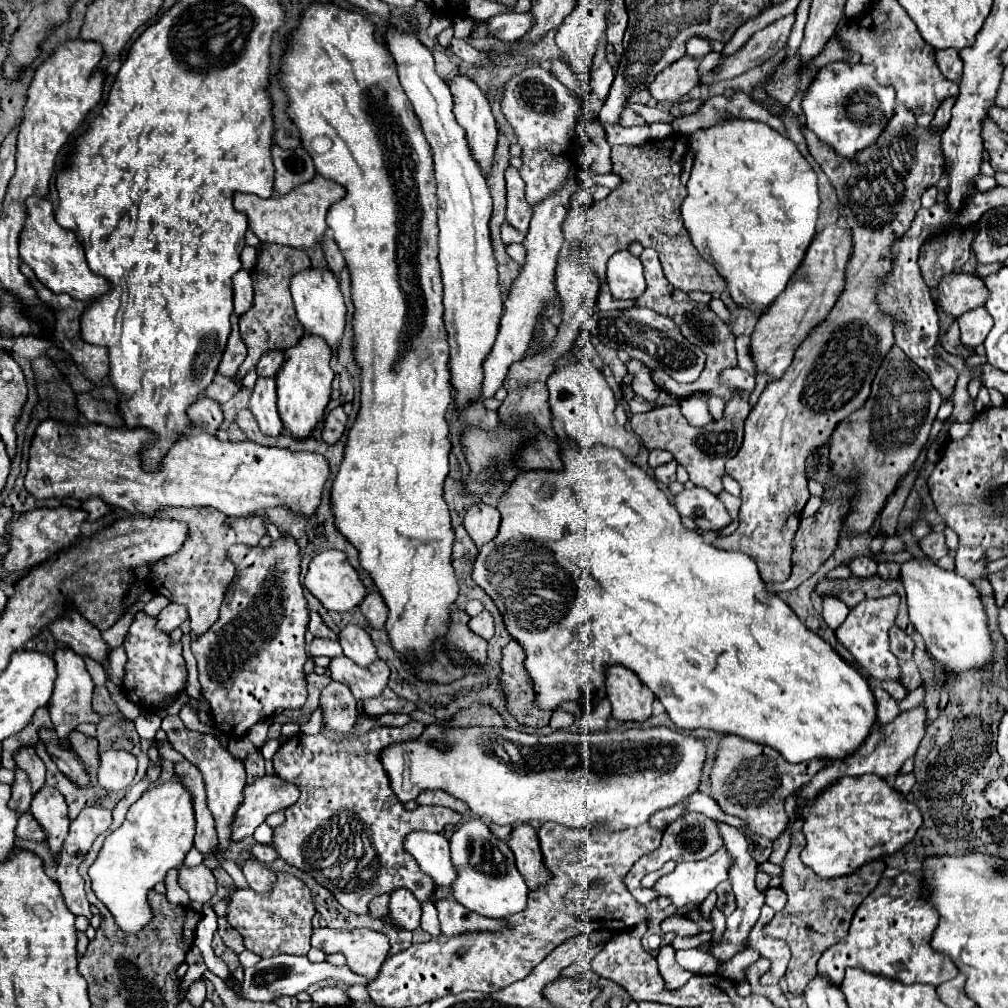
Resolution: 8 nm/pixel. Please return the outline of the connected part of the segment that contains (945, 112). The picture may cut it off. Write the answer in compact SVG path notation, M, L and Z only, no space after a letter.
M946 98L946 102L942 102L942 106L936 110L934 120L932 120L934 128L938 128L938 126L942 126L942 124L946 124L950 120L950 110L952 110L954 102L956 102L956 98Z

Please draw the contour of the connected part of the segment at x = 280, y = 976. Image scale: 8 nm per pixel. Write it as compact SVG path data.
M280 954L272 958L262 958L256 966L246 968L244 984L242 984L242 998L246 1000L262 1000L262 1002L272 1002L278 996L296 996L298 992L306 990L308 986L322 982L326 978L334 978L342 984L368 984L366 978L354 974L348 966L332 966L328 962L314 964L306 956L290 956L290 954Z

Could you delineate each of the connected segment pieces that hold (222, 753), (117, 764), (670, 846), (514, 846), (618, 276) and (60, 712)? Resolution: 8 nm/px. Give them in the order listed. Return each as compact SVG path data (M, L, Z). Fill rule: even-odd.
M186 736L184 742L186 746L174 746L188 762L192 762L204 776L206 782L206 794L208 794L208 808L214 814L216 820L216 834L218 834L218 848L220 850L230 850L230 822L234 822L236 808L242 804L242 790L246 786L246 772L244 764L238 762L228 750L220 746L220 742L214 736Z
M108 750L100 754L98 786L110 792L124 790L136 776L136 758L124 750Z
M688 812L688 814L682 814L680 818L676 818L666 830L664 830L664 836L662 836L662 844L660 848L656 848L654 852L648 852L646 856L642 856L634 866L632 870L626 874L626 888L630 890L630 894L640 902L640 904L650 904L652 900L658 898L658 892L656 890L648 890L642 886L642 878L658 868L662 868L668 860L674 860L674 862L686 862L686 860L704 860L708 856L712 856L720 846L722 846L722 836L720 836L720 830L718 830L718 824L714 820L710 820L708 816L700 814L700 812Z
M518 824L512 826L512 832L508 836L508 846L516 856L516 866L520 874L524 876L528 888L538 888L550 878L548 870L542 864L542 852L540 852L540 842L536 836L536 828L532 824Z
M620 250L612 254L612 258L608 260L606 284L614 298L636 300L646 290L642 262L636 256L632 256L628 250Z
M56 650L54 654L54 662L56 662L56 670L58 670L58 678L54 682L54 694L50 698L50 718L54 722L54 730L60 738L66 738L78 724L100 722L98 714L92 712L90 700L92 700L92 690L94 690L94 682L86 670L86 664L82 660L82 656L78 656L74 650Z

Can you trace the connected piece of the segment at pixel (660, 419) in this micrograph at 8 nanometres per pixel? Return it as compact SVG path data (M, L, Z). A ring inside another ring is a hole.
M750 392L730 400L724 408L722 420L712 420L710 424L706 424L702 428L696 428L696 426L688 424L688 420L680 412L680 404L670 404L670 406L664 406L664 408L654 408L646 414L634 414L630 418L632 420L632 430L640 436L642 444L648 450L660 448L660 450L672 452L674 460L678 464L682 464L686 468L686 472L690 474L690 482L694 482L700 488L710 490L712 494L718 494L724 488L722 486L722 478L726 476L724 462L728 458L732 458L742 446L744 420L750 414L748 396L750 396Z

